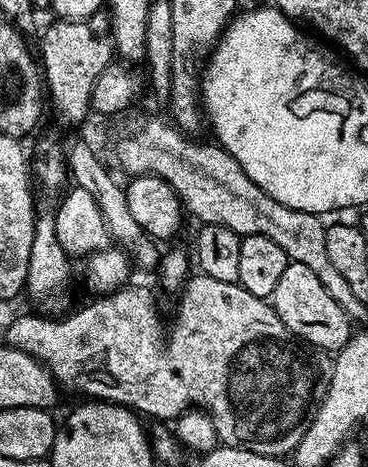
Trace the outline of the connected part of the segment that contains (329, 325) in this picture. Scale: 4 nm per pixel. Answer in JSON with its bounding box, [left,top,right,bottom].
[272,261,352,351]

